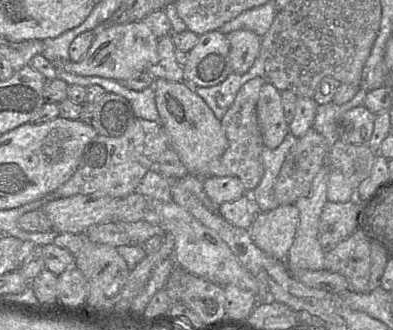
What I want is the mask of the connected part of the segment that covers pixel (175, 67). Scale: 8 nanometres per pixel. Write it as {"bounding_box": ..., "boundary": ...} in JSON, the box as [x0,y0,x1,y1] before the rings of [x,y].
{"bounding_box":[146,34,185,82],"boundary":[[[171,34],[158,38],[158,61],[146,70],[154,78],[163,78],[173,82],[185,82],[183,66],[175,57],[176,47],[172,42]]]}

